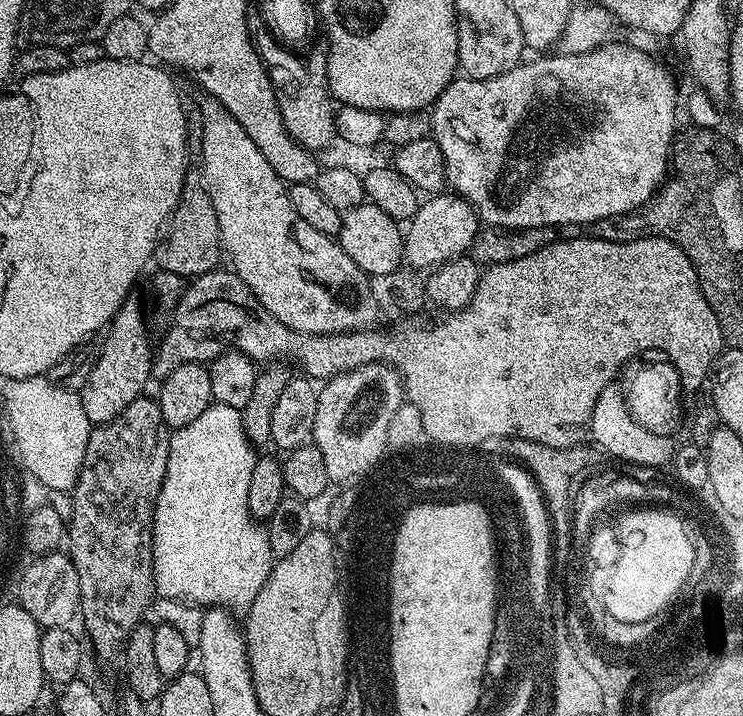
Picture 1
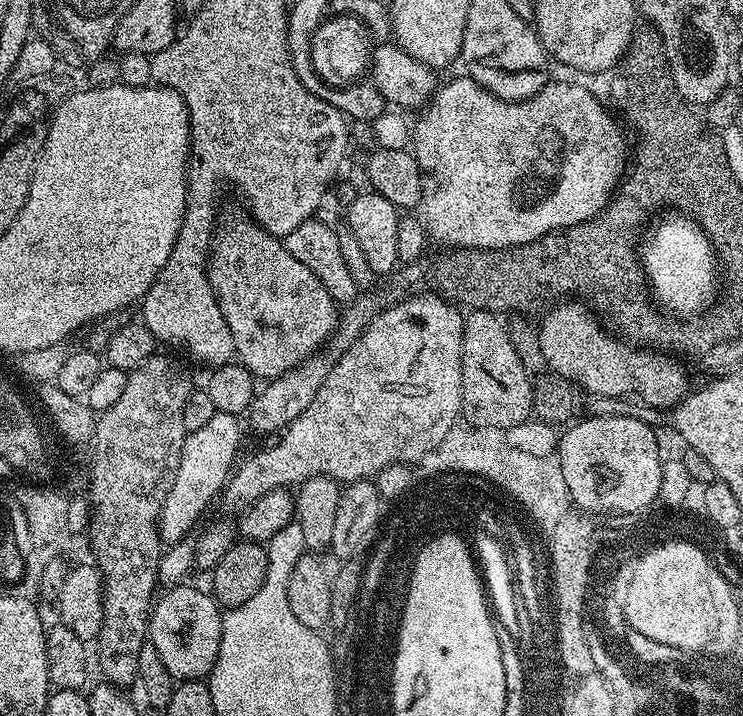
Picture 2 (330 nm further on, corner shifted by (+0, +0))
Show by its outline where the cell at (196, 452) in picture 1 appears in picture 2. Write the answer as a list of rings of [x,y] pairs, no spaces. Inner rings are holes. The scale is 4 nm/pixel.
[[[217,412],[214,418],[210,418],[210,422],[206,422],[206,426],[185,435],[178,478],[174,478],[174,486],[170,486],[170,494],[166,494],[166,502],[160,511],[158,527],[161,541],[165,545],[177,545],[188,536],[208,503],[211,500],[213,503],[227,484],[238,460],[236,451],[240,448],[240,422],[235,416]]]

